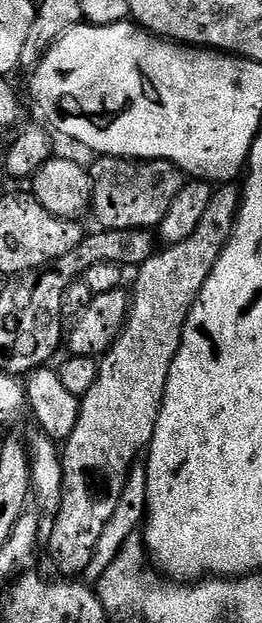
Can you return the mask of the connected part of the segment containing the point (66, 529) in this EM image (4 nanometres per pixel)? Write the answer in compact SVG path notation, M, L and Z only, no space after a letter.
M223 184L212 193L209 200L209 209L201 216L201 221L197 223L197 228L193 232L193 236L189 236L189 240L181 240L181 244L173 244L166 248L160 249L149 260L145 260L139 267L135 278L135 287L129 290L129 305L127 307L127 319L123 325L123 331L115 338L115 343L108 348L106 354L98 359L99 375L96 382L89 388L86 395L81 398L79 404L79 415L77 416L77 424L73 424L73 436L69 436L66 442L61 446L61 457L63 459L63 495L61 496L61 504L59 509L54 511L53 518L55 523L51 526L51 558L55 561L55 566L60 575L63 576L83 576L87 569L91 566L91 561L95 558L95 553L99 550L99 545L103 542L103 533L107 530L107 525L115 518L115 513L119 510L119 501L123 498L123 489L127 486L127 473L131 470L131 465L135 462L135 457L142 455L150 446L153 440L153 428L157 428L157 416L159 409L163 403L165 396L165 384L169 376L169 368L173 364L173 360L179 351L181 344L181 336L183 335L183 326L187 323L189 312L193 308L193 304L197 300L197 296L201 292L201 288L205 288L205 280L209 280L209 272L213 272L213 264L217 264L217 260L221 256L221 252L227 246L227 242L231 239L231 233L235 227L235 221L239 218L239 204L241 201L241 190L235 184Z

